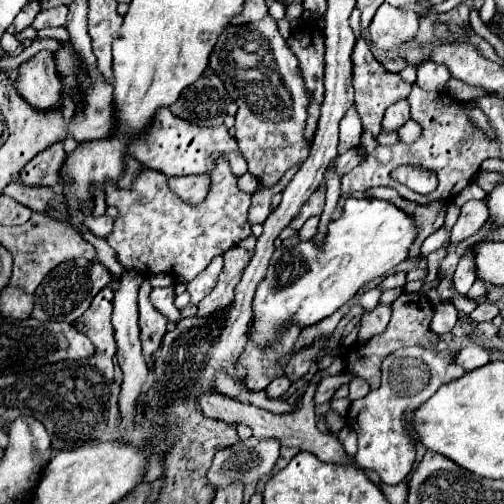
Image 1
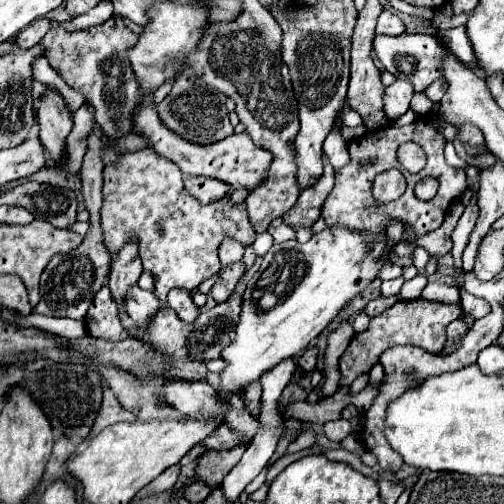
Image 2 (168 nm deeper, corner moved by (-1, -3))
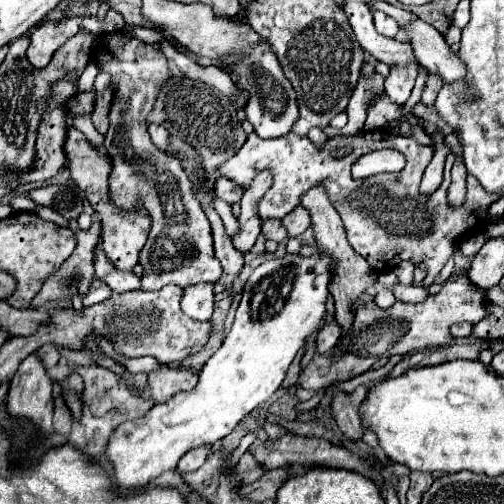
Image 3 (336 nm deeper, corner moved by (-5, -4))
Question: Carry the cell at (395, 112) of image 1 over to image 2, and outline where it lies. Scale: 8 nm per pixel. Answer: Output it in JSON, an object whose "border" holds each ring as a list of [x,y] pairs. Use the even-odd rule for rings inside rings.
{"border":[[[395,81],[393,85],[387,87],[385,91],[385,113],[391,121],[399,119],[401,115],[405,115],[405,111],[409,109],[409,101],[413,97],[413,85],[409,81]]]}

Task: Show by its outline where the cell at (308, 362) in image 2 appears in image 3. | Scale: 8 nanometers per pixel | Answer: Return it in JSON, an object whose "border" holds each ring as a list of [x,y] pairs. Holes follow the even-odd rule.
{"border":[[[335,318],[325,320],[319,334],[317,334],[317,352],[322,354],[325,350],[333,348],[337,344],[339,336],[341,336],[341,326],[337,324],[337,320]]]}

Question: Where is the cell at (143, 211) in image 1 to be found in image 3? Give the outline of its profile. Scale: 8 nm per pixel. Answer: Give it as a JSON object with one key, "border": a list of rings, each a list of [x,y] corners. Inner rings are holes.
{"border":[[[129,38],[113,50],[99,50],[93,56],[99,70],[109,72],[115,84],[115,100],[109,112],[111,126],[103,142],[113,160],[109,178],[111,200],[121,210],[145,206],[153,218],[153,228],[139,260],[143,266],[141,288],[161,290],[165,284],[187,288],[201,282],[217,282],[223,268],[215,258],[209,220],[193,196],[193,182],[177,158],[155,148],[147,132],[145,116],[151,112],[161,86],[169,78],[165,56],[157,44],[143,44],[137,38]]]}

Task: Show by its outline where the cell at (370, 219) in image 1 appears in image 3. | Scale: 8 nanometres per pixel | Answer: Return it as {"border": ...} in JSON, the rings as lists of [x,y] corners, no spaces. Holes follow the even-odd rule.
{"border":[[[285,254],[283,258],[273,258],[257,266],[245,284],[231,332],[227,334],[219,350],[203,366],[197,386],[193,390],[175,394],[165,404],[155,404],[143,418],[121,424],[121,428],[117,428],[115,434],[111,436],[107,446],[107,456],[115,468],[115,478],[121,484],[121,488],[145,486],[161,472],[173,470],[179,458],[185,452],[189,452],[189,448],[201,444],[215,444],[223,440],[227,434],[233,432],[233,428],[241,422],[241,418],[245,418],[251,410],[267,402],[281,386],[297,350],[315,330],[319,330],[325,318],[329,282],[331,282],[331,260],[319,254],[311,258],[303,258],[299,254]]]}

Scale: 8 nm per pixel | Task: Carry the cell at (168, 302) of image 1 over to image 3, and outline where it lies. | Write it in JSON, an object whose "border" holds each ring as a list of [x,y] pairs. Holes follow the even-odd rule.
{"border":[[[197,284],[185,288],[185,296],[181,300],[181,310],[189,318],[197,320],[209,320],[213,314],[213,302],[215,302],[215,284]]]}

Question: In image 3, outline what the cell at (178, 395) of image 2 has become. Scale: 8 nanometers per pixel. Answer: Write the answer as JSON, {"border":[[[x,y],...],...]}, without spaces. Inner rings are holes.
{"border":[[[161,368],[147,374],[147,384],[151,384],[151,396],[159,404],[169,400],[173,394],[181,390],[195,388],[197,374],[179,368]]]}

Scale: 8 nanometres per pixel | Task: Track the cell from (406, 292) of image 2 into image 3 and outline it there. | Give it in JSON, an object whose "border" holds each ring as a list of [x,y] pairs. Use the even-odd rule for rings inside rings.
{"border":[[[369,130],[355,136],[327,138],[327,142],[321,148],[315,146],[307,136],[299,136],[295,132],[269,140],[263,140],[253,132],[249,134],[245,146],[221,166],[221,176],[247,188],[257,172],[265,168],[273,172],[273,186],[259,204],[259,214],[263,220],[287,216],[301,204],[301,196],[309,188],[323,186],[329,194],[333,208],[343,218],[343,226],[351,248],[359,256],[363,256],[373,270],[387,272],[401,260],[421,262],[427,266],[423,286],[429,287],[431,282],[434,282],[435,276],[441,272],[441,268],[445,266],[445,262],[449,260],[449,256],[455,252],[457,240],[467,232],[481,230],[489,224],[487,210],[500,198],[499,194],[486,192],[474,176],[468,175],[466,201],[461,206],[451,206],[447,202],[447,190],[451,184],[453,154],[447,156],[443,184],[433,192],[431,198],[419,196],[419,182],[431,158],[433,158],[433,146],[423,146],[413,138],[395,136],[387,130],[373,130],[373,132]],[[345,144],[351,144],[355,148],[353,154],[345,158],[333,158],[329,154]],[[381,148],[399,150],[407,158],[407,166],[395,174],[375,174],[369,178],[355,180],[351,176],[351,166],[355,164],[355,160],[359,160],[363,154]]]}

